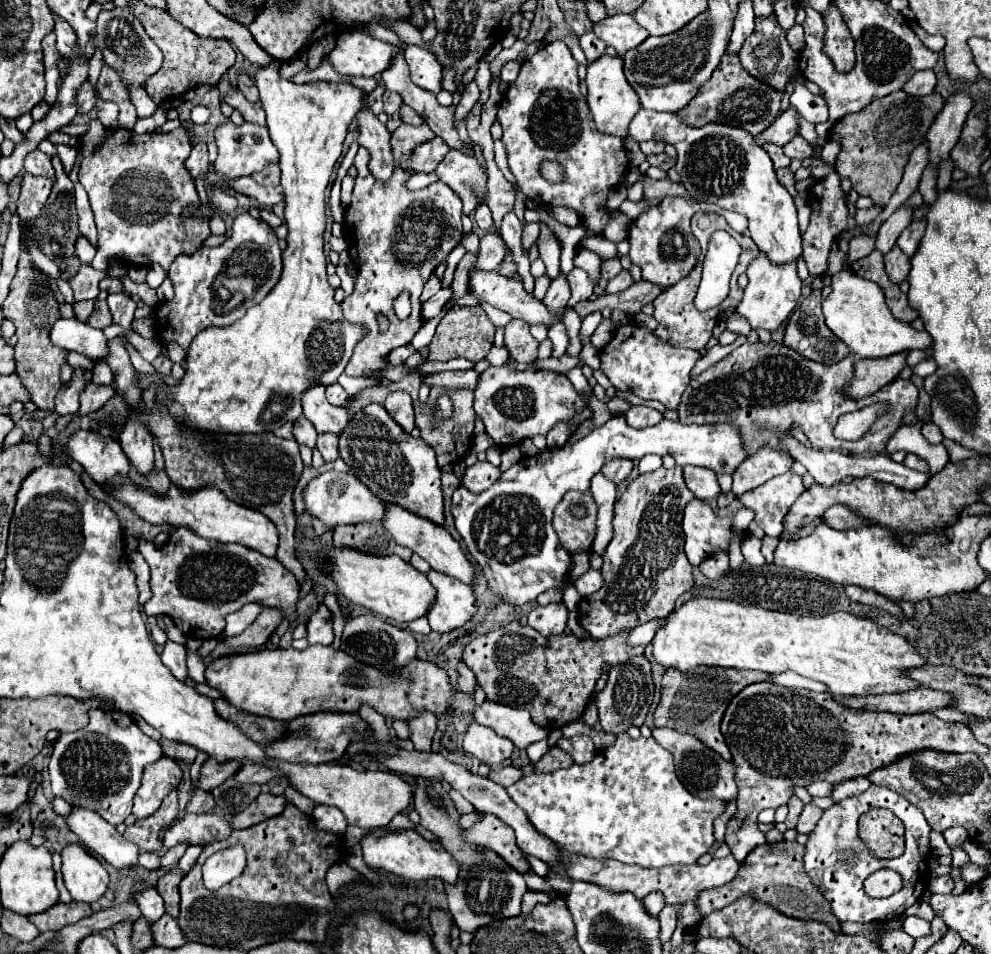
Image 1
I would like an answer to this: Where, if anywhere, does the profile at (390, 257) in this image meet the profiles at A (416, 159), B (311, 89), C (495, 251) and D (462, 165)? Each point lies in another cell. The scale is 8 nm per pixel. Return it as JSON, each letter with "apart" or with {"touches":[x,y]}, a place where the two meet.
{"A":{"touches":[410,153]},"B":{"touches":[359,340]},"C":"apart","D":{"touches":[454,192]}}

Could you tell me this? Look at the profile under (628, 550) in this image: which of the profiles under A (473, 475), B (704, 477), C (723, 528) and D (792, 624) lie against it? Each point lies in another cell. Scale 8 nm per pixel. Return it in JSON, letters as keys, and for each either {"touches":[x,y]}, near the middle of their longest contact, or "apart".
{"A":"apart","B":{"touches":[686,483]},"C":{"touches":[684,533]},"D":{"touches":[670,613]}}

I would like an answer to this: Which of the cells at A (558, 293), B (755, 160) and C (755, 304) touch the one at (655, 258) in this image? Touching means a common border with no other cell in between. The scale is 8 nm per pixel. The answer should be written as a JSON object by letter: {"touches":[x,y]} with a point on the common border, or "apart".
{"A":"apart","B":{"touches":[739,213]},"C":"apart"}

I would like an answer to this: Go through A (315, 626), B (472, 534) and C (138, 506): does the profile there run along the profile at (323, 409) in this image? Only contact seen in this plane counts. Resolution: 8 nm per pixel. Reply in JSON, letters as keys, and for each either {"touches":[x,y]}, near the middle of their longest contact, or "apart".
{"A":"apart","B":"apart","C":"apart"}

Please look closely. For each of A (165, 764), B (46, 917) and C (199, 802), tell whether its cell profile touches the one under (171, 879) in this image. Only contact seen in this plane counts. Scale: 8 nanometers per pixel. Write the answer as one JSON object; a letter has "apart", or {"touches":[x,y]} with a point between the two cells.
{"A":"apart","B":"apart","C":"apart"}

